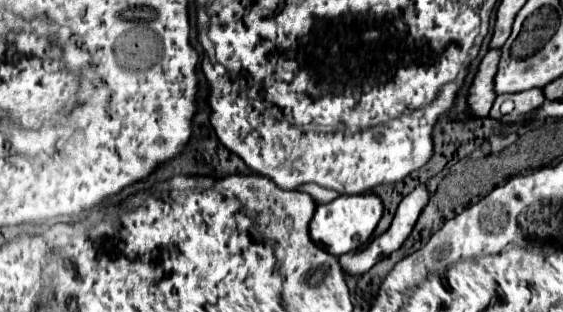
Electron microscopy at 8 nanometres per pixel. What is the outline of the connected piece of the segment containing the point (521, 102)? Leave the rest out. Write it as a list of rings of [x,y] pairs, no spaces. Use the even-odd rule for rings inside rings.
[[[532,88],[532,90],[524,90],[524,92],[516,92],[516,94],[500,94],[490,110],[490,116],[494,118],[502,118],[504,114],[500,112],[500,106],[504,100],[512,100],[514,102],[514,110],[510,114],[506,114],[508,118],[518,118],[518,116],[524,116],[528,112],[534,112],[538,106],[542,106],[542,102],[546,100],[544,98],[544,92],[542,88]]]

